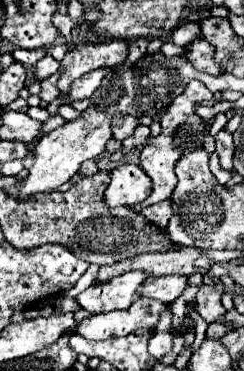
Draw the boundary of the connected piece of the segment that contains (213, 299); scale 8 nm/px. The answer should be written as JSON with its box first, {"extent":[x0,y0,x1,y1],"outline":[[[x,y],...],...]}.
{"extent":[196,285,226,323],"outline":[[[204,285],[204,287],[200,287],[200,291],[196,295],[196,301],[198,301],[196,311],[208,323],[220,319],[226,313],[226,309],[222,305],[222,287],[218,287],[218,285],[212,285],[212,287]]]}

